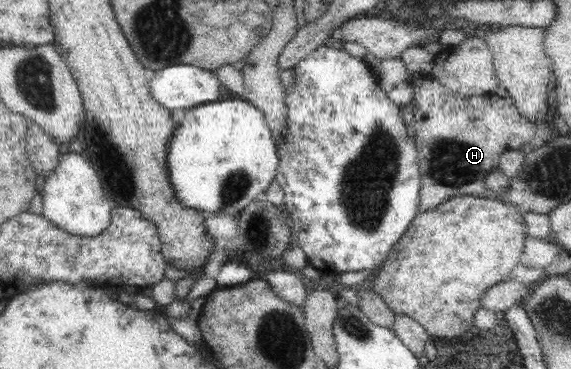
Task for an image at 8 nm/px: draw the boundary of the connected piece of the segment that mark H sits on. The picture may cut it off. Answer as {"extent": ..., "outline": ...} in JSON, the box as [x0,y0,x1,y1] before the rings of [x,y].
{"extent":[407,77,552,211],"outline":[[[434,77],[411,78],[407,83],[415,93],[414,138],[422,185],[420,211],[433,209],[448,199],[485,197],[486,178],[499,169],[499,155],[505,151],[527,153],[552,139],[552,130],[544,121],[529,123],[515,110],[513,100],[499,99],[494,92],[481,96],[463,96],[443,87]]]}

